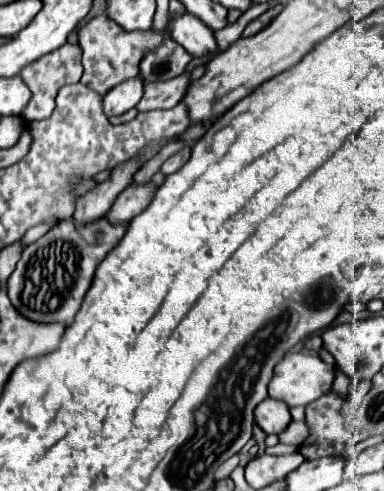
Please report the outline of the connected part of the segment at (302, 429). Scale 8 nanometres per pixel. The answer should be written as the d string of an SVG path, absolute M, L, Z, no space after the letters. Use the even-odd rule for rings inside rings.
M290 422L288 428L280 434L280 442L300 446L308 438L308 434L310 434L310 430L308 430L306 422Z

